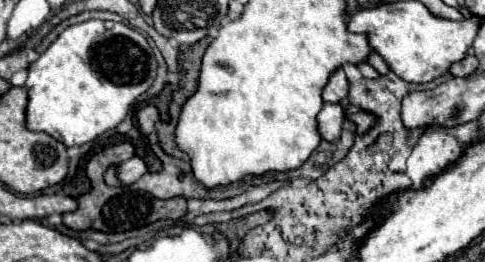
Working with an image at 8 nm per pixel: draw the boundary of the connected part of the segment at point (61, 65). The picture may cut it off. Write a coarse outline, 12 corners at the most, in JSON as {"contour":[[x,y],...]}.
{"contour":[[124,23],[66,27],[26,125],[66,147],[124,121],[158,61]]}

